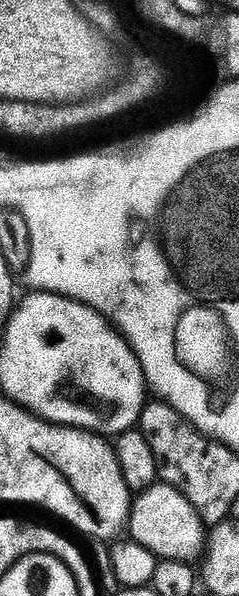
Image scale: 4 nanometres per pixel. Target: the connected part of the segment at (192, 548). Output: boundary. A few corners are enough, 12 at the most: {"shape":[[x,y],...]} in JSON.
{"shape":[[137,493],[128,532],[163,560],[197,561],[208,539],[188,498]]}

